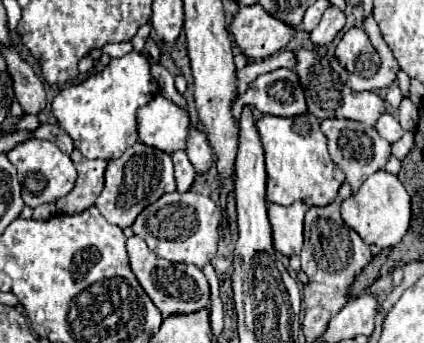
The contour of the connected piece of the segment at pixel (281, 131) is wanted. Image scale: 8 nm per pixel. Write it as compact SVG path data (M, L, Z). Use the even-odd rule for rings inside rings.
M264 115L256 121L264 155L266 155L266 201L292 205L294 201L304 201L306 205L324 207L332 203L340 185L344 183L344 173L338 165L334 165L328 153L328 137L320 129L320 121L310 115L296 115L296 117L276 117Z

